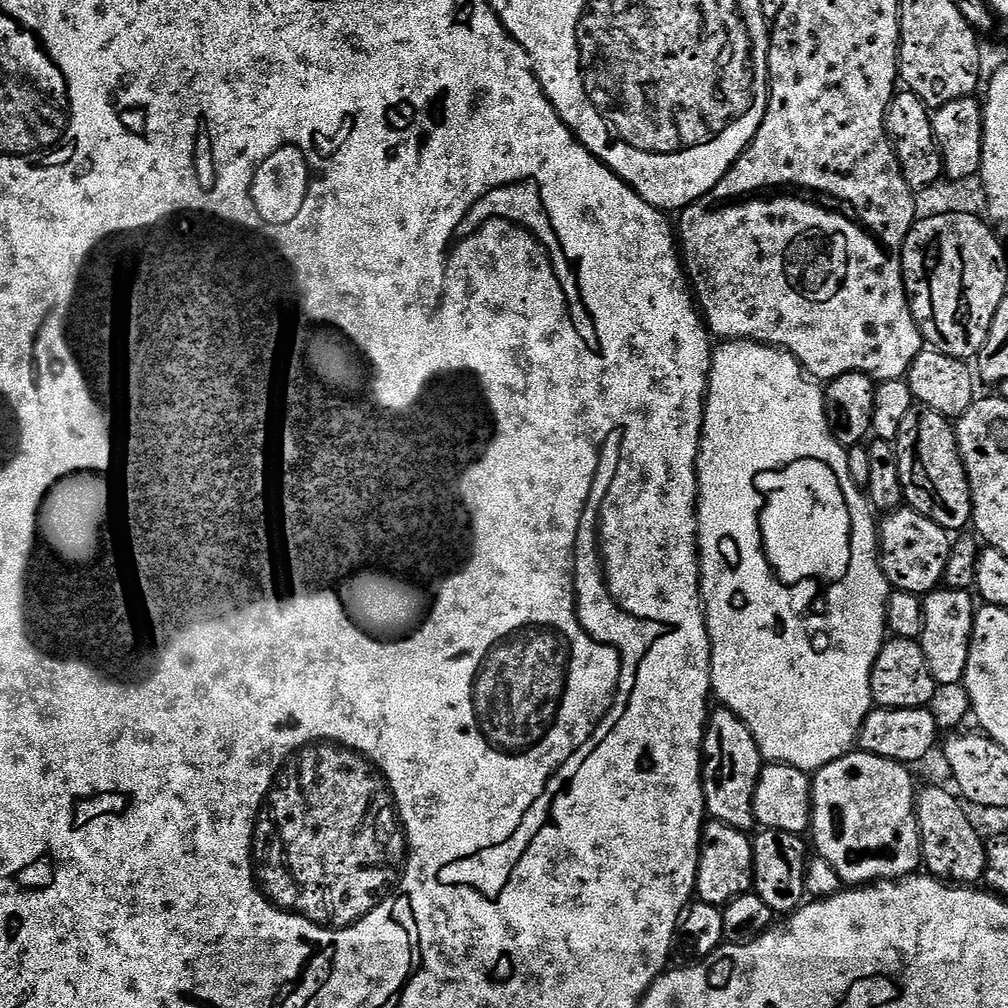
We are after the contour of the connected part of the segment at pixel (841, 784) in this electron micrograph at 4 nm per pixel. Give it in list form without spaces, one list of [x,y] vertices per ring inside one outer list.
[[[853,750],[841,760],[822,766],[811,777],[811,843],[814,848],[816,843],[815,851],[826,858],[830,866],[834,866],[845,885],[867,886],[877,882],[895,882],[913,875],[921,867],[920,827],[916,821],[918,787],[908,772],[911,771],[897,760]]]

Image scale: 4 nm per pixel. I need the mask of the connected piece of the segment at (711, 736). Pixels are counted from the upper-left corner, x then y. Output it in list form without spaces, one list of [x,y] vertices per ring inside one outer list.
[[[729,708],[717,709],[709,715],[704,733],[704,807],[715,823],[752,830],[757,827],[754,794],[766,761],[748,727]]]

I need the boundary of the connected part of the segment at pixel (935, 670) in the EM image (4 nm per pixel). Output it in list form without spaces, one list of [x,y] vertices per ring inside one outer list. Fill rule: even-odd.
[[[941,586],[935,592],[923,597],[924,629],[919,642],[926,654],[926,662],[930,666],[930,674],[937,685],[959,684],[966,674],[966,666],[970,658],[970,642],[974,630],[977,601],[972,601],[971,591],[963,592],[947,586]]]

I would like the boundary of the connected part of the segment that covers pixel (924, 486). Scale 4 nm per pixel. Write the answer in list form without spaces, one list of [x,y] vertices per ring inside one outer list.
[[[913,406],[901,424],[898,455],[900,457],[900,477],[907,507],[938,522],[938,526],[948,529],[949,533],[956,534],[967,529],[964,527],[972,524],[972,488],[968,484],[964,459],[960,457],[960,447],[956,441],[956,429],[953,421],[929,408]]]

